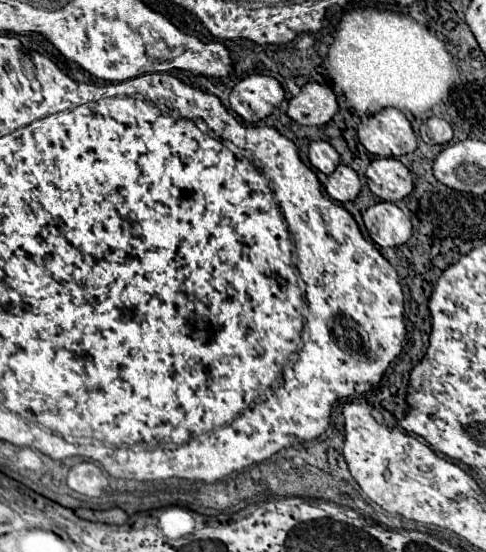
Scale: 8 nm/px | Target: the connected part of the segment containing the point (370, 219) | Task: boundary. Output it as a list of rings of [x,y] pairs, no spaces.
[[[379,202],[367,208],[363,222],[371,240],[381,248],[401,246],[411,238],[409,218],[391,202]]]

